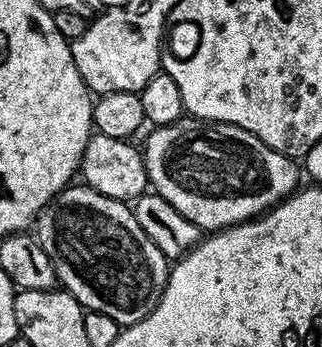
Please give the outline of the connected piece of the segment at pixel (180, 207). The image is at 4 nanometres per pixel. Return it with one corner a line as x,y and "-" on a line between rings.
183,117
177,119
172,125
154,127
151,132
151,135
146,139
146,147
144,146
146,172
150,178
149,186
153,188
160,197
164,197
164,201
168,201
168,205
172,205
177,211
184,213
184,217
188,217
188,221
192,221
197,227
201,227
203,232
213,233
215,231
225,231
227,227
234,227
238,223
249,223
257,219
259,215
266,214
271,207
277,207
286,196
293,195
296,188
299,186
298,171
300,175
300,167
299,164
298,167
294,164
297,162
295,162
293,158
281,155
276,149
264,145
264,141
260,141
260,137
256,137
252,133
248,133
236,125
228,125
227,123
207,123
205,119

